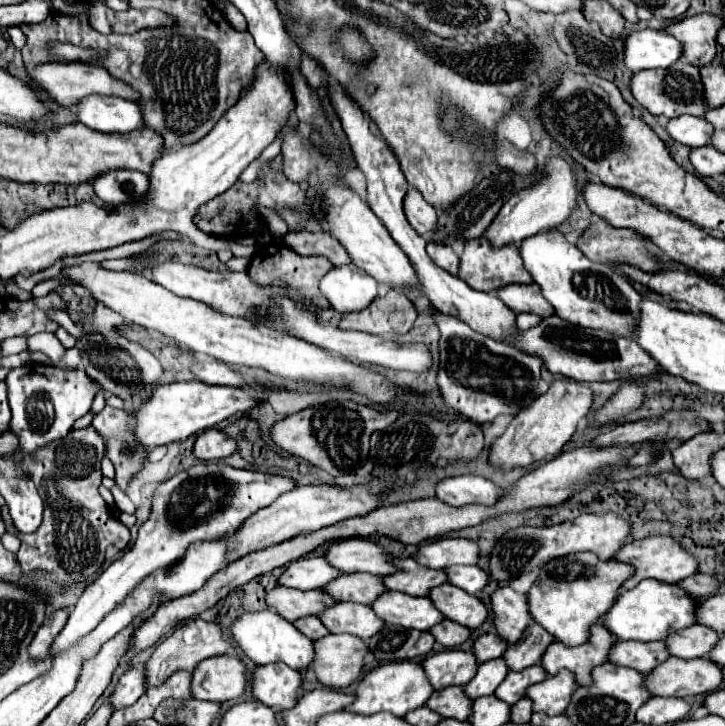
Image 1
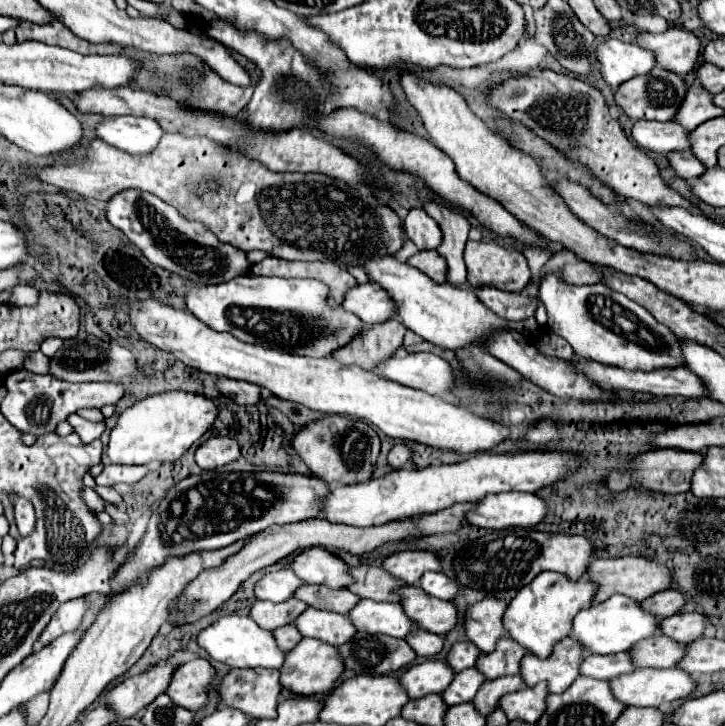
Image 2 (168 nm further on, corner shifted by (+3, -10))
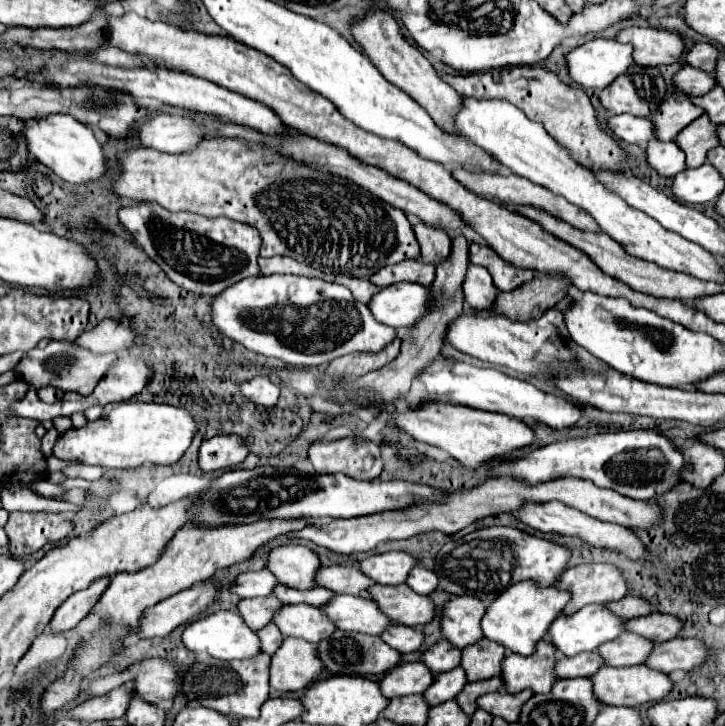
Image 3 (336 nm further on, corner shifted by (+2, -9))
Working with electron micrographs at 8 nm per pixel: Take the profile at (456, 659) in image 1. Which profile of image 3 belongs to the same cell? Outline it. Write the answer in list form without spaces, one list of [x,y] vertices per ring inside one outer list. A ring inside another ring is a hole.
[[[402,663],[388,671],[380,681],[380,689],[388,699],[424,693],[434,681],[434,673],[424,663]]]

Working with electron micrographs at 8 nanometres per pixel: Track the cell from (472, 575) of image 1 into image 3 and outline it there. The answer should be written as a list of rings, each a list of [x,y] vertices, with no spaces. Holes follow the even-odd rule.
[[[416,567],[416,571],[412,571],[412,575],[408,575],[408,585],[420,593],[420,595],[430,595],[438,589],[438,577],[434,571],[426,569],[426,567]]]

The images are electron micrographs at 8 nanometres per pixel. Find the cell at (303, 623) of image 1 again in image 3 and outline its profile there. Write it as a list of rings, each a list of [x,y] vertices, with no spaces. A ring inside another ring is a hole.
[[[272,623],[272,625],[268,625],[268,627],[264,627],[258,635],[260,635],[262,651],[264,651],[264,653],[268,653],[268,655],[274,655],[274,653],[276,653],[276,649],[280,647],[280,643],[284,641],[282,631],[280,631],[280,629],[276,629],[276,625],[274,625],[274,623]]]

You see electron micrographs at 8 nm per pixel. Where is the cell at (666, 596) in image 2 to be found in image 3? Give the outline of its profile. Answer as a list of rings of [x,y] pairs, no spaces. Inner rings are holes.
[[[626,595],[624,599],[610,603],[608,607],[612,607],[612,611],[616,611],[616,615],[624,615],[624,619],[642,617],[642,615],[650,615],[656,611],[654,603],[650,603],[644,597],[634,597],[634,595]]]

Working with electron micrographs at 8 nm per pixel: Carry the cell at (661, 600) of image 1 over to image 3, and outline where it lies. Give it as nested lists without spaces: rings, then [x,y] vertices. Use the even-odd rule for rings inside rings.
[[[594,603],[588,607],[582,607],[580,611],[576,611],[574,615],[560,615],[556,619],[556,623],[552,623],[550,631],[548,631],[548,639],[558,647],[558,651],[562,651],[566,657],[574,657],[586,651],[596,651],[602,643],[612,641],[616,637],[620,637],[626,629],[626,619],[614,615],[608,605],[604,603]]]

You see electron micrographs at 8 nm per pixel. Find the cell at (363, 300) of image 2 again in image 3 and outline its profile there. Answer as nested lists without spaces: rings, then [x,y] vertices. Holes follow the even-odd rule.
[[[394,283],[380,289],[368,303],[374,319],[394,329],[410,327],[424,311],[430,291],[420,283]]]

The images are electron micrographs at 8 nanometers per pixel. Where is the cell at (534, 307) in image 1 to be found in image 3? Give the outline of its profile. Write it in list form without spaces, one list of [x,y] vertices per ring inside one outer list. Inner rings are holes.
[[[470,265],[466,279],[464,279],[464,299],[472,309],[490,311],[500,291],[492,283],[490,273],[484,267]]]

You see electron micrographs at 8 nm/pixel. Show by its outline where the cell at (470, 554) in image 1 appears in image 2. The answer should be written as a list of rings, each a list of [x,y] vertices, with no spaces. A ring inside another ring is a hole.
[[[405,550],[395,552],[383,560],[383,570],[387,570],[391,576],[403,580],[405,584],[419,584],[419,578],[423,572],[433,570],[439,572],[441,564],[439,558],[433,552],[427,550]]]

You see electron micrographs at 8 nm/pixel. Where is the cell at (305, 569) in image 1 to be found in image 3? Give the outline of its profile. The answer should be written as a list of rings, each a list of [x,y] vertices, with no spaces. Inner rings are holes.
[[[268,569],[262,571],[248,571],[248,573],[240,573],[236,577],[236,585],[232,587],[232,591],[238,597],[268,597],[272,595],[274,587],[280,581],[276,579],[276,575],[272,575]]]

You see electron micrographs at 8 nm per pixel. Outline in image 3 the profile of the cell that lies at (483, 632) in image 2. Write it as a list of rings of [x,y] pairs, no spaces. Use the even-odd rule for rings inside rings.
[[[472,595],[454,597],[444,605],[442,635],[460,649],[478,643],[484,637],[480,625],[484,613],[486,605],[480,599],[474,599]]]

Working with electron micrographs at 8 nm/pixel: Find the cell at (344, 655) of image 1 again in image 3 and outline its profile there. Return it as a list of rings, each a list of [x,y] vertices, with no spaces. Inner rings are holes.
[[[286,637],[280,649],[272,655],[270,687],[276,691],[302,691],[318,681],[324,663],[318,657],[318,647],[306,639]]]

